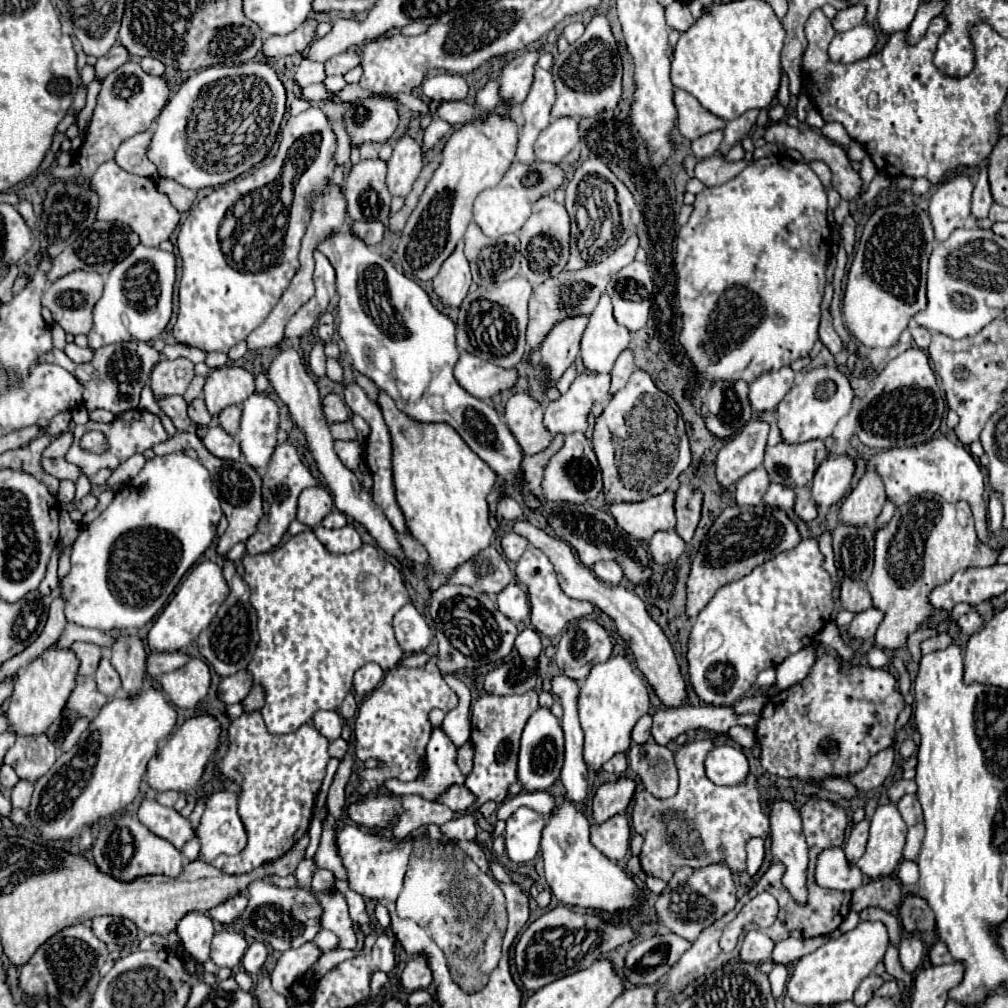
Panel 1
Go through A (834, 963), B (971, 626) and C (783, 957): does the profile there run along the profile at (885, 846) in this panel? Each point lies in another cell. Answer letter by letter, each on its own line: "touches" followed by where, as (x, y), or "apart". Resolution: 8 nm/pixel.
A: apart
B: apart
C: apart

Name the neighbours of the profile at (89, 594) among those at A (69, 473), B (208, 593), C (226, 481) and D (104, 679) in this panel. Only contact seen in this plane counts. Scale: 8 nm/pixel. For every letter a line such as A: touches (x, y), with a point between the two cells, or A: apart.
A: apart
B: touches (177, 586)
C: touches (211, 484)
D: apart

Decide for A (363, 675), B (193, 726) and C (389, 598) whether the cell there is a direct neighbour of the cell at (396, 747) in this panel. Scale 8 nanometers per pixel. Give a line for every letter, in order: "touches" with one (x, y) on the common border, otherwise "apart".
A: touches (374, 687)
B: apart
C: touches (391, 668)

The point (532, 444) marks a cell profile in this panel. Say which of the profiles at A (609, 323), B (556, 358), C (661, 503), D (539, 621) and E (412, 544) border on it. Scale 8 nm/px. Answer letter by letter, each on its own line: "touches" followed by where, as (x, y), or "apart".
A: apart
B: apart
C: apart
D: apart
E: apart

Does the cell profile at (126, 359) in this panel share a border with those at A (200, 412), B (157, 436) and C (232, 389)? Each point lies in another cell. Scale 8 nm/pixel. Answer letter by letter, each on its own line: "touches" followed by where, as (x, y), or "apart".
A: apart
B: touches (126, 410)
C: apart

